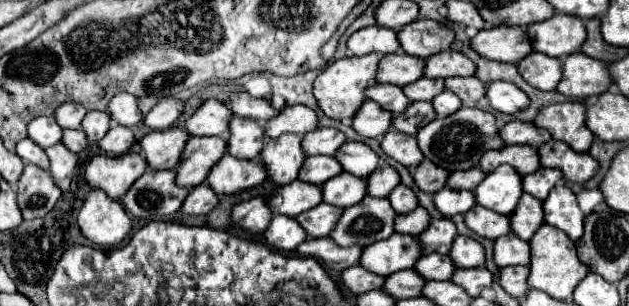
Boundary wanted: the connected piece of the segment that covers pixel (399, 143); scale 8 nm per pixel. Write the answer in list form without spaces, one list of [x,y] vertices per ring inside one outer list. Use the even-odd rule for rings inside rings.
[[[389,130],[385,134],[385,138],[381,140],[381,148],[387,156],[395,158],[399,164],[407,166],[407,168],[413,168],[413,166],[419,166],[423,162],[423,152],[419,150],[419,144],[417,144],[417,138],[409,138],[407,134],[401,134],[399,130]]]

